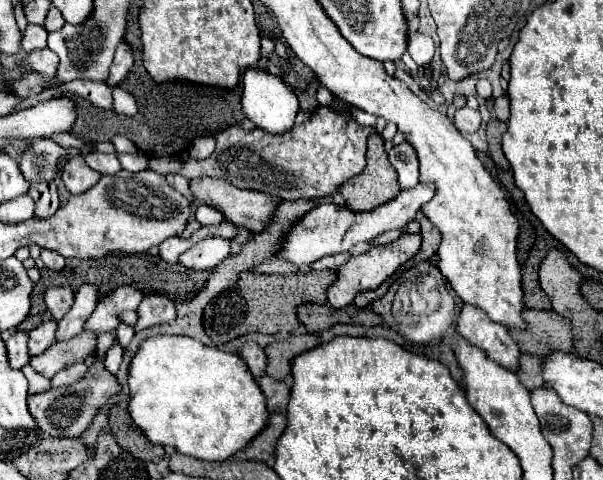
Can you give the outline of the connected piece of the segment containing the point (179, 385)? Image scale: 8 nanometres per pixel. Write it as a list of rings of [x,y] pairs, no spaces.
[[[188,336],[148,338],[130,364],[128,386],[130,416],[144,436],[204,462],[228,460],[268,424],[266,398],[246,362]]]

